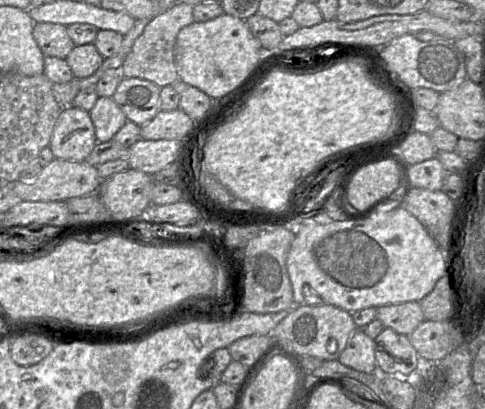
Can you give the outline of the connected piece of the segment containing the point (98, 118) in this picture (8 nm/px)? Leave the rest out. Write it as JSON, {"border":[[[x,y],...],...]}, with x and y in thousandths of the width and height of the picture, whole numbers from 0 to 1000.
{"border":[[[202,237],[184,271],[200,347],[229,342],[262,289],[231,237]]]}

